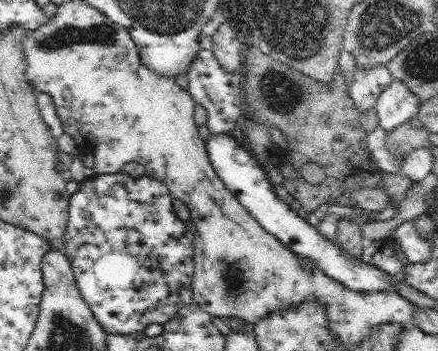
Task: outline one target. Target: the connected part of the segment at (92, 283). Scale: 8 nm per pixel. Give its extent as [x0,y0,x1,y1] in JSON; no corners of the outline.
[63,171,194,335]

